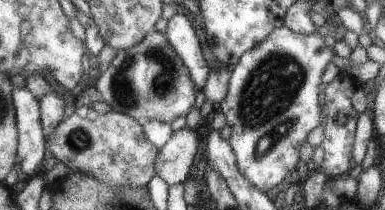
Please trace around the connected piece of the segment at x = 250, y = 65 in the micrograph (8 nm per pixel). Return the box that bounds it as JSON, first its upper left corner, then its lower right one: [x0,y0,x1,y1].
[218,25,351,193]

